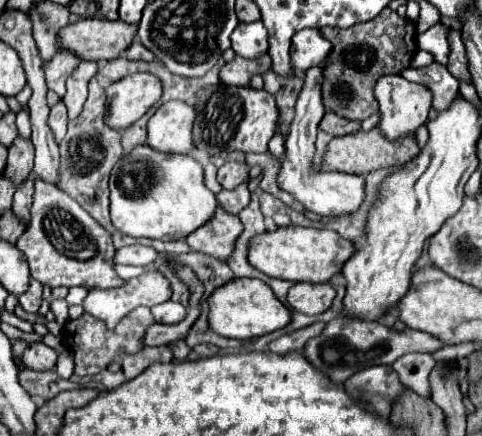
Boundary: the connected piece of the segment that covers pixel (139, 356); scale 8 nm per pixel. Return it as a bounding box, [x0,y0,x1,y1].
[122,347,174,381]

